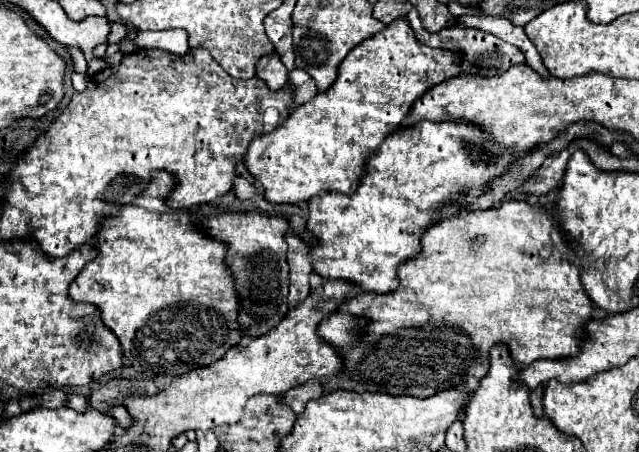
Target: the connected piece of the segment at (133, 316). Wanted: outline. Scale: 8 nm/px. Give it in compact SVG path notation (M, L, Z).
M152 173L152 181L142 197L100 225L96 243L100 255L80 271L70 287L70 297L74 301L100 307L104 325L118 335L124 357L130 361L134 371L154 381L160 377L174 379L192 369L206 367L224 357L224 353L242 339L238 323L240 299L230 267L226 265L228 245L204 233L198 225L200 219L190 213L190 209L172 209L168 205L168 195L174 187L176 177L172 173Z

